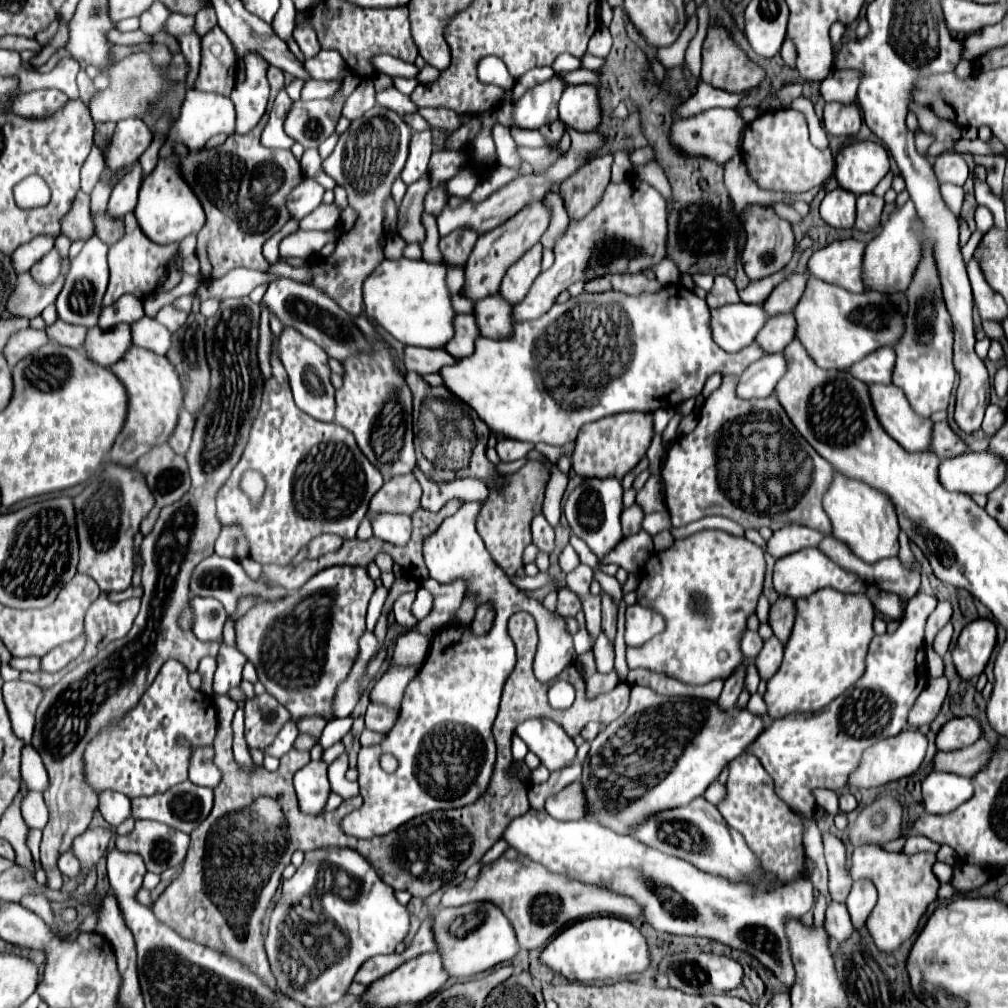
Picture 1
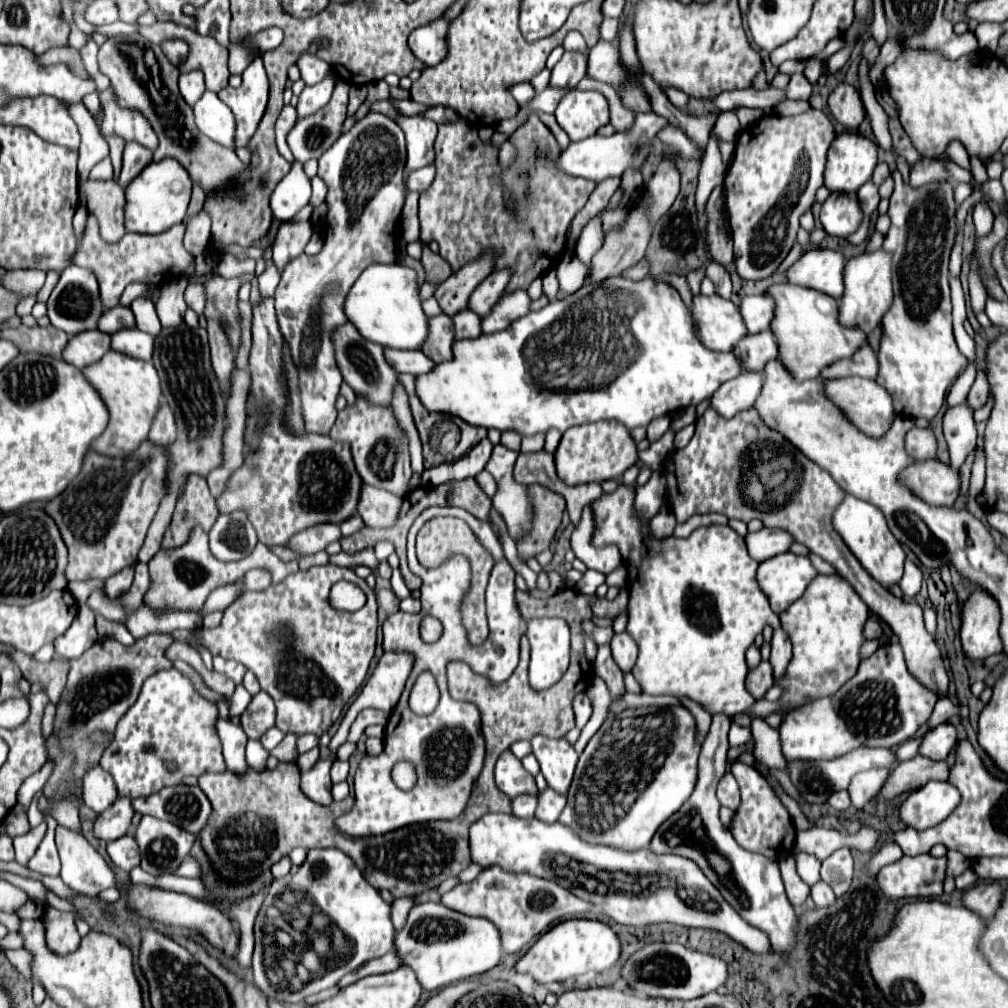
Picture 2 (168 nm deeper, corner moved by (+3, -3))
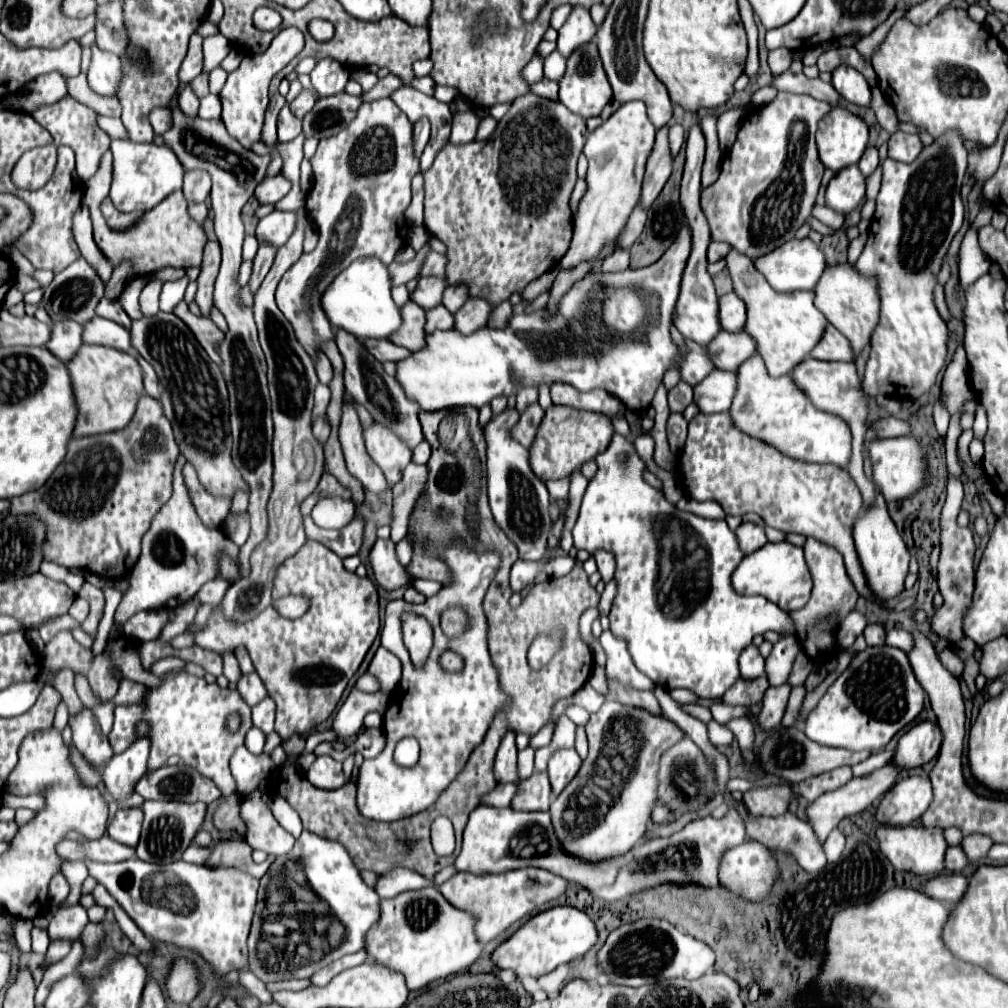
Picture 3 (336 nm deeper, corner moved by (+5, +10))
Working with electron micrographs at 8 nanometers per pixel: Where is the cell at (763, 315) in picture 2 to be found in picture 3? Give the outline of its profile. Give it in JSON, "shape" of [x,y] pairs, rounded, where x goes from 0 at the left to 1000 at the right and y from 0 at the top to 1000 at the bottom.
{"shape":[[[722,291],[714,295],[714,324],[722,330],[732,330],[738,324],[740,307],[730,291]]]}

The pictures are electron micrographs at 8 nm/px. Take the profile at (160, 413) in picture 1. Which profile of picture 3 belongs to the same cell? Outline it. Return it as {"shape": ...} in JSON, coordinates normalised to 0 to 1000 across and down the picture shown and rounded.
{"shape":[[[81,342],[77,350],[65,360],[65,366],[71,376],[71,388],[77,406],[71,430],[73,434],[115,428],[121,426],[121,422],[127,422],[127,416],[131,416],[139,392],[143,392],[141,366],[129,350],[101,342]]]}

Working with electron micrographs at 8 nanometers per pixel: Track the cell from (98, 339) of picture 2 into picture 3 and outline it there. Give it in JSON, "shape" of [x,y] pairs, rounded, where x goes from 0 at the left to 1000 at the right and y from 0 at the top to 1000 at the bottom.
{"shape":[[[56,318],[56,320],[52,320],[52,332],[50,332],[50,338],[46,340],[46,344],[54,354],[58,354],[60,358],[65,360],[81,344],[79,330],[81,330],[79,320]]]}

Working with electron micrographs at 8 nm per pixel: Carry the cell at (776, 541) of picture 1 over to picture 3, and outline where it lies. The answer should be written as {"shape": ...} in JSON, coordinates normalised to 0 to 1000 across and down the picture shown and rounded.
{"shape":[[[736,519],[728,529],[730,529],[730,535],[734,539],[734,547],[738,551],[744,551],[746,547],[754,545],[760,539],[758,523],[752,523],[748,519]]]}

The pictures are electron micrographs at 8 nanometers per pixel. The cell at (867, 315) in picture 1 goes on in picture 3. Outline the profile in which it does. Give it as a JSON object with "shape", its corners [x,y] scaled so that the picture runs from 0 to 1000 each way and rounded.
{"shape":[[[726,247],[720,255],[722,269],[726,273],[728,291],[738,299],[740,303],[740,322],[738,328],[748,336],[750,348],[760,360],[764,374],[774,374],[786,368],[794,358],[798,358],[810,338],[813,338],[817,330],[817,322],[821,320],[819,314],[808,305],[808,289],[786,289],[786,291],[770,291],[754,271],[750,271],[750,265],[746,263],[746,257],[738,255],[730,247]]]}

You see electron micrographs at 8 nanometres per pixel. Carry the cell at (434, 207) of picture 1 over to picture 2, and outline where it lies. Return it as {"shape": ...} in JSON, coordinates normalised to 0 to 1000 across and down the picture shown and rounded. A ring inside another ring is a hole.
{"shape":[[[530,113],[508,133],[506,141],[516,153],[512,163],[504,171],[498,171],[494,146],[481,145],[470,124],[459,117],[435,124],[431,143],[433,177],[429,185],[417,192],[417,236],[433,238],[437,242],[437,254],[446,260],[448,268],[456,268],[456,264],[474,256],[478,248],[494,248],[494,266],[514,264],[514,272],[510,272],[510,280],[506,280],[506,288],[512,288],[518,284],[524,286],[532,274],[538,274],[546,264],[556,260],[554,256],[562,248],[562,228],[571,210],[583,200],[591,181],[550,169],[550,159],[556,153],[554,143],[548,131]],[[498,177],[502,185],[508,185],[512,190],[520,188],[520,183],[526,185],[528,198],[514,198],[512,214],[500,204]]]}

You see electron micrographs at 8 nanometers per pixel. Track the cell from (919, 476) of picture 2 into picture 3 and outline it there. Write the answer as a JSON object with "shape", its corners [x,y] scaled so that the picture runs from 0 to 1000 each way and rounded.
{"shape":[[[889,434],[889,436],[869,436],[869,438],[857,438],[857,445],[865,457],[865,477],[869,479],[873,491],[877,491],[879,497],[889,497],[903,493],[907,487],[917,481],[917,473],[921,473],[921,463],[917,457],[917,447],[905,434]]]}

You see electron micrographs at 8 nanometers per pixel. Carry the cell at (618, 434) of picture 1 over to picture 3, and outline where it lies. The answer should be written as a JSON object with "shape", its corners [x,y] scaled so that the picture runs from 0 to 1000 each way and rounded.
{"shape":[[[546,402],[540,408],[540,414],[532,428],[532,436],[524,445],[526,463],[536,477],[560,475],[567,467],[575,465],[577,459],[589,455],[591,449],[597,449],[603,443],[607,430],[609,430],[607,418],[605,418],[605,414],[601,414],[597,410],[575,408],[575,406],[569,406],[563,402]]]}

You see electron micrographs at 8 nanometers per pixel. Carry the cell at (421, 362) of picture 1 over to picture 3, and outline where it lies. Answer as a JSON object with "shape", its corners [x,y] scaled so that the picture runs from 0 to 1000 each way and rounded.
{"shape":[[[361,336],[359,342],[361,342],[361,346],[363,346],[373,358],[377,358],[377,360],[381,360],[381,358],[391,358],[391,360],[395,360],[395,358],[399,358],[401,354],[407,352],[405,346],[395,344],[395,342],[389,342],[385,336]]]}

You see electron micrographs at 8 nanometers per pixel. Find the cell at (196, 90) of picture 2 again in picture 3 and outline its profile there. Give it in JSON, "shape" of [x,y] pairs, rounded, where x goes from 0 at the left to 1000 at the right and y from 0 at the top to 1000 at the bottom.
{"shape":[[[185,84],[185,88],[177,92],[177,104],[179,110],[183,110],[187,116],[196,116],[196,98],[192,96],[188,84]]]}

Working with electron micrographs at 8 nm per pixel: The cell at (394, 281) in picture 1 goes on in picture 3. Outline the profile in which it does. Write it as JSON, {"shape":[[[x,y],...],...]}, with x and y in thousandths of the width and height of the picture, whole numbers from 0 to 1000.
{"shape":[[[371,255],[353,257],[345,267],[333,273],[333,277],[319,291],[317,303],[327,322],[333,326],[341,326],[355,336],[365,334],[385,334],[397,324],[397,309],[387,295],[387,275],[385,267],[379,259]]]}

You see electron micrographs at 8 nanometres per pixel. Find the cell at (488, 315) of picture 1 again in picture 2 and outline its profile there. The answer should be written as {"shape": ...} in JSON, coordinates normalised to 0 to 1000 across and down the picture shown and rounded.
{"shape":[[[458,308],[450,313],[450,323],[454,337],[458,335],[474,335],[478,333],[478,313],[468,308]]]}

